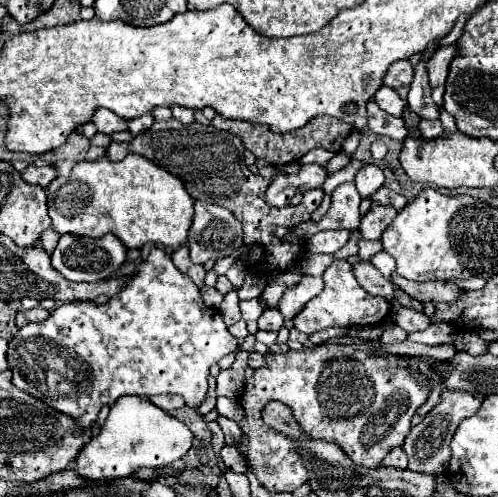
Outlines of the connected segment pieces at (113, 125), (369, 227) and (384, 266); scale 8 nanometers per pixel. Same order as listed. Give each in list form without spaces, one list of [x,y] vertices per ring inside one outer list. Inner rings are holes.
[[[98,108],[92,116],[92,124],[98,128],[98,132],[102,134],[112,134],[112,132],[120,132],[126,130],[126,120],[116,116],[114,112],[108,112],[104,108]]]
[[[372,204],[368,214],[362,216],[362,224],[360,224],[362,238],[366,238],[366,240],[380,240],[384,228],[396,218],[396,214],[398,212],[392,206]]]
[[[378,252],[378,254],[374,254],[368,262],[370,262],[386,280],[392,282],[392,274],[394,274],[394,270],[396,270],[396,260],[394,260],[388,252]]]

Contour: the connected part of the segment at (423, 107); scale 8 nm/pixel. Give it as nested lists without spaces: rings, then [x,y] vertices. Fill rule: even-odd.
[[[438,42],[428,44],[428,48],[424,50],[424,60],[414,68],[414,80],[412,80],[410,92],[408,92],[410,110],[416,112],[420,118],[426,118],[426,120],[436,120],[438,118],[438,106],[430,98],[432,90],[428,86],[428,76],[426,76],[426,60],[434,54],[436,48],[438,48]]]

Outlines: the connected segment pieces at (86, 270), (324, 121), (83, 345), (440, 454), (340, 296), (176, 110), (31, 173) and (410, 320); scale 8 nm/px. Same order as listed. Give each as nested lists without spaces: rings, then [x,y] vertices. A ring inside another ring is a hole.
[[[64,234],[58,240],[58,246],[52,252],[52,268],[58,270],[64,278],[74,282],[96,282],[110,278],[110,274],[124,264],[126,248],[120,246],[116,236],[102,236],[102,238],[88,238],[88,236],[72,236]]]
[[[216,114],[210,124],[214,128],[218,128],[218,130],[224,130],[224,132],[230,132],[234,136],[240,136],[244,140],[244,146],[256,158],[262,158],[268,164],[276,166],[276,168],[286,166],[286,164],[292,164],[292,162],[298,162],[312,148],[324,148],[324,150],[330,150],[334,154],[338,154],[340,148],[342,148],[344,138],[352,132],[352,126],[348,126],[346,122],[336,120],[332,116],[316,116],[306,126],[302,126],[298,130],[292,130],[290,134],[274,134],[266,124],[252,124],[248,120],[232,120],[232,118],[228,120],[228,118],[220,116],[220,114]]]
[[[154,248],[148,260],[138,266],[136,276],[122,290],[122,296],[114,296],[100,306],[70,302],[56,308],[44,322],[22,326],[10,340],[8,364],[16,388],[60,412],[76,416],[82,428],[90,428],[104,404],[112,404],[126,394],[180,394],[186,406],[198,408],[206,398],[210,366],[234,352],[236,346],[238,340],[228,332],[220,312],[204,306],[200,288],[172,264],[164,250]]]
[[[444,392],[442,400],[426,414],[426,418],[410,428],[406,442],[402,448],[406,448],[406,454],[410,458],[410,468],[420,470],[424,474],[444,474],[448,468],[448,444],[452,440],[452,432],[456,430],[456,424],[460,420],[472,416],[480,408],[482,396],[468,394],[468,392]]]
[[[334,260],[322,274],[324,290],[306,302],[302,312],[294,318],[294,328],[304,334],[314,334],[326,328],[356,328],[356,326],[374,326],[382,324],[390,312],[390,304],[382,296],[368,294],[358,280],[354,278],[352,266],[348,260]]]
[[[170,106],[170,110],[172,110],[172,116],[174,116],[174,118],[178,118],[182,124],[190,124],[190,122],[194,122],[194,114],[192,114],[192,110],[190,110],[190,108]]]
[[[30,164],[22,174],[22,178],[28,184],[40,184],[40,186],[48,186],[56,176],[58,172],[54,166],[34,166],[34,164]]]
[[[402,308],[402,310],[396,314],[396,324],[410,334],[410,332],[426,330],[432,322],[430,322],[430,318],[428,318],[426,314],[422,314],[422,312],[416,312],[416,310],[410,310],[410,308]]]

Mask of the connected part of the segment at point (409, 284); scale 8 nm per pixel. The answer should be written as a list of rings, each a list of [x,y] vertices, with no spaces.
[[[396,274],[394,284],[404,290],[408,296],[416,298],[418,302],[444,302],[444,304],[454,304],[456,300],[460,300],[460,296],[466,292],[462,288],[458,288],[456,284],[420,284],[420,282],[412,282],[412,280],[404,280],[402,276]]]

